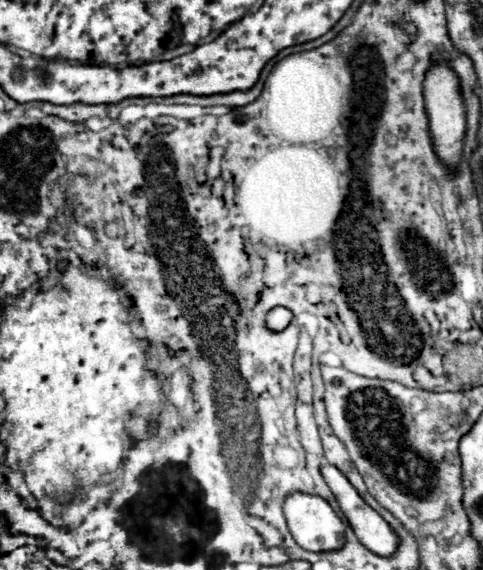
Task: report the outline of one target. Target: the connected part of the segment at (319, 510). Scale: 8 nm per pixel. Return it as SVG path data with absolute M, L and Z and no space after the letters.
M290 494L284 502L284 516L290 528L290 534L308 552L332 552L340 550L344 546L344 524L336 516L336 512L330 508L330 504L320 496L310 494Z

